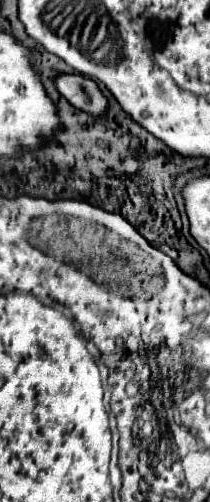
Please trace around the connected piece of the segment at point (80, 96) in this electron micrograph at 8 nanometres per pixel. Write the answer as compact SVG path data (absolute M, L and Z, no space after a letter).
M60 75L56 87L76 109L86 111L92 117L106 115L108 99L102 95L96 81L80 75Z

